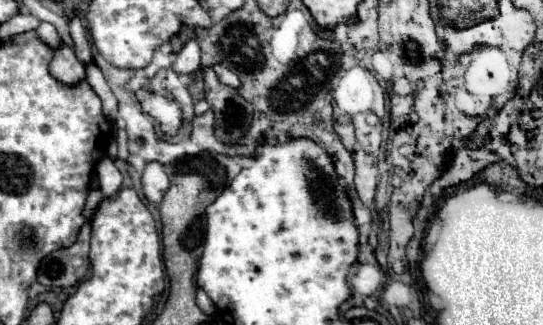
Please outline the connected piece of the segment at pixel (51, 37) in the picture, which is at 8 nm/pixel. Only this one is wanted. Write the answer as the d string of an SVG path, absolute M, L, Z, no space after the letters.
M40 23L38 29L36 29L36 35L38 35L38 39L44 41L52 51L60 49L60 47L58 47L58 45L60 45L60 37L58 37L56 29L54 29L50 23Z

